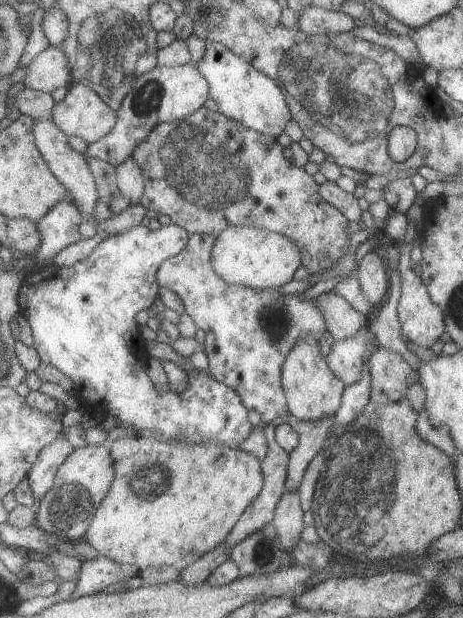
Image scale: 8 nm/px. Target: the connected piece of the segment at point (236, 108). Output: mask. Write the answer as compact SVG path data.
M222 43L206 44L205 49L204 58L194 62L194 65L207 78L211 86L210 97L216 101L218 111L264 135L279 137L284 133L286 123L293 117L283 89L270 76L256 69L248 60L236 55Z

